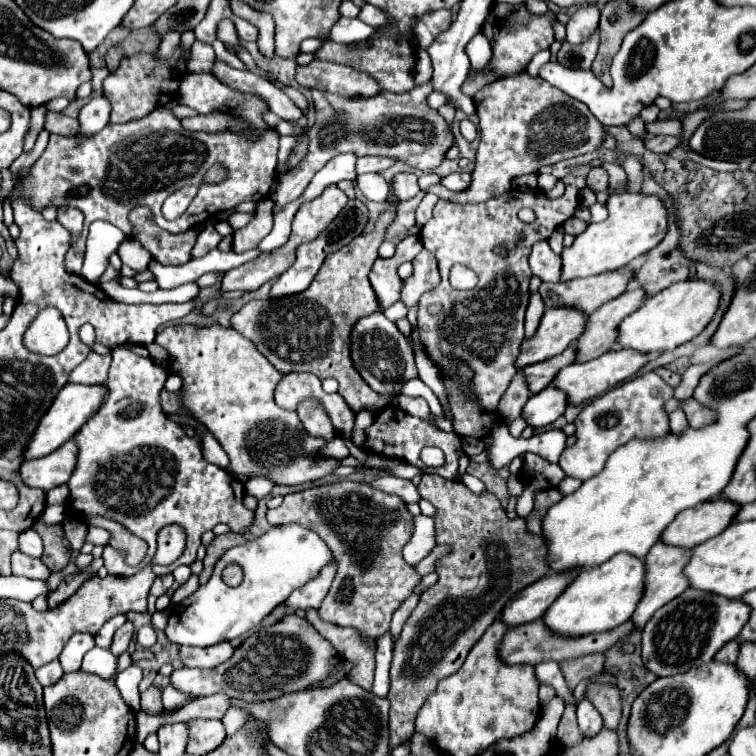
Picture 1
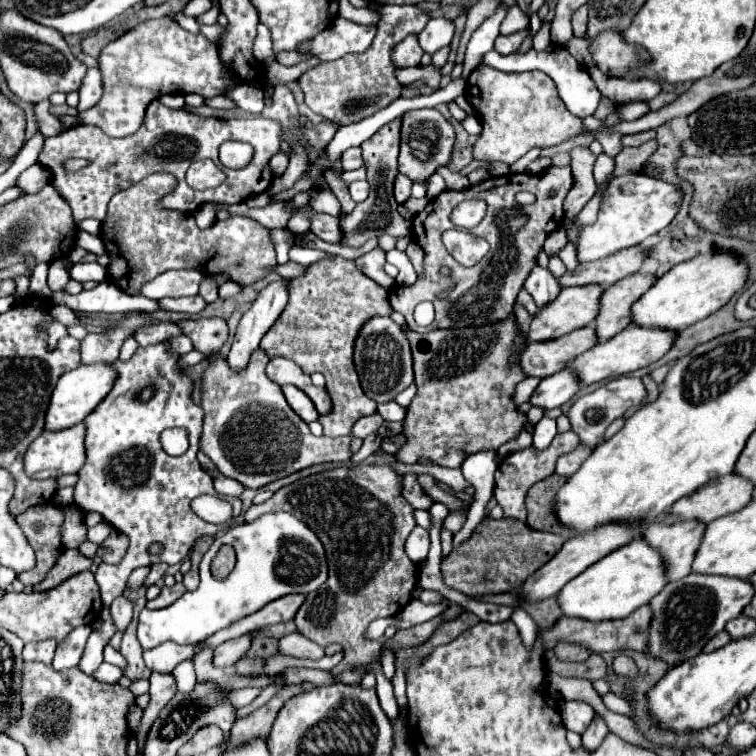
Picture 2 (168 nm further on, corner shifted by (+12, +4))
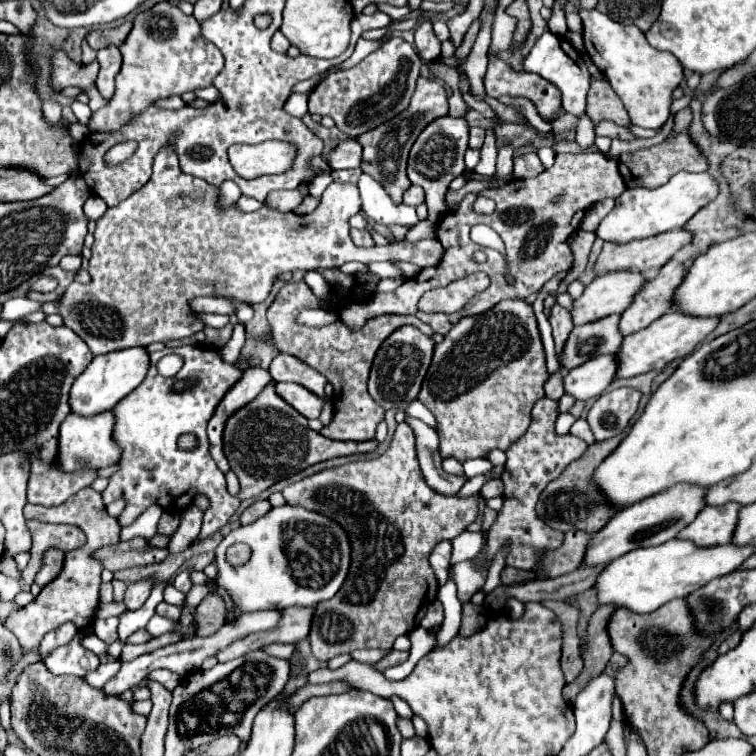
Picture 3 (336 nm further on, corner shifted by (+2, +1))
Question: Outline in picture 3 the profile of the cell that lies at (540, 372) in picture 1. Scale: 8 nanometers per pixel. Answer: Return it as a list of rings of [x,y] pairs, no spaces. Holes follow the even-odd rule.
[[[610,315],[606,319],[598,319],[582,327],[574,327],[558,357],[560,367],[562,371],[570,371],[600,355],[616,353],[620,343],[622,335],[618,331],[618,315]]]

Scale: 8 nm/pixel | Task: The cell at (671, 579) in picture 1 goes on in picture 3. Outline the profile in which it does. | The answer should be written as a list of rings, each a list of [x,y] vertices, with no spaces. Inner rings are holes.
[[[728,503],[726,507],[704,507],[676,539],[690,539],[696,547],[716,547],[728,543],[738,519],[738,509],[740,507],[736,503]]]

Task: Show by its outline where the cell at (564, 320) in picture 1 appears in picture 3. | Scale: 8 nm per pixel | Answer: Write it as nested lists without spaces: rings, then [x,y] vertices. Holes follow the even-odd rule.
[[[610,273],[596,277],[574,301],[570,311],[574,325],[586,325],[614,313],[622,313],[642,287],[640,273]]]

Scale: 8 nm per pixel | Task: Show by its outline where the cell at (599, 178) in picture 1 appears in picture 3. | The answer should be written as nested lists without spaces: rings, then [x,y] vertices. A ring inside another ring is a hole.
[[[586,115],[580,117],[580,123],[578,123],[578,129],[576,129],[576,143],[582,147],[582,149],[588,149],[594,145],[594,127],[590,123],[590,119]]]

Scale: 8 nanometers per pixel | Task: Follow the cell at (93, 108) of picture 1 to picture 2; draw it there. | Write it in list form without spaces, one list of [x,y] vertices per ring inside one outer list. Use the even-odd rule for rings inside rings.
[[[88,68],[78,94],[80,94],[78,112],[84,112],[84,110],[92,108],[94,104],[98,104],[98,100],[102,96],[102,72],[100,72],[100,68]]]

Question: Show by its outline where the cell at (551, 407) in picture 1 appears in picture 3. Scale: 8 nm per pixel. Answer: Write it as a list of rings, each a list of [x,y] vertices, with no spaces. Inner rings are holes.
[[[614,355],[590,359],[590,363],[584,363],[582,367],[576,367],[574,371],[568,371],[564,375],[564,393],[572,395],[576,401],[596,399],[612,383],[614,371],[616,371]]]

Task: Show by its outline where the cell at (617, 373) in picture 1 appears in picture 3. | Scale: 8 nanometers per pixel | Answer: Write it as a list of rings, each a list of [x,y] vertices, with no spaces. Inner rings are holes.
[[[678,311],[664,313],[660,319],[656,319],[646,329],[624,337],[624,341],[616,353],[616,361],[618,361],[616,379],[628,379],[628,377],[636,377],[636,375],[642,375],[648,371],[660,371],[670,361],[690,355],[696,349],[696,345],[702,343],[706,339],[706,335],[714,331],[718,321],[720,321],[718,317],[698,319],[698,317],[682,315]]]

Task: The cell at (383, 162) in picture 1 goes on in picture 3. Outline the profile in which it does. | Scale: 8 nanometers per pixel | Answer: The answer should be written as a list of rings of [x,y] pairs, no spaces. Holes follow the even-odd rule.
[[[356,139],[342,141],[330,155],[328,163],[332,169],[356,169],[362,163],[362,145]]]

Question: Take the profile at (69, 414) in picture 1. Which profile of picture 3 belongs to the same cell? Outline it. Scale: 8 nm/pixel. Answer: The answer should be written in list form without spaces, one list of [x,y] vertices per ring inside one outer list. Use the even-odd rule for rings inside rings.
[[[142,347],[126,349],[126,351],[114,351],[110,355],[98,355],[90,361],[86,371],[76,377],[72,391],[70,391],[70,409],[76,415],[82,417],[94,417],[102,411],[114,409],[114,405],[124,399],[128,393],[132,393],[144,379],[148,371],[148,353]]]

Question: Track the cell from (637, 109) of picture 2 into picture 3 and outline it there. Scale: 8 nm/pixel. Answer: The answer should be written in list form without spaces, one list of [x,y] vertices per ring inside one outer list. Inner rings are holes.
[[[580,11],[584,23],[584,47],[594,65],[608,77],[634,125],[658,129],[670,115],[672,93],[682,81],[682,65],[674,55],[654,49],[644,33],[634,25],[620,25],[600,11]],[[650,91],[650,95],[646,95]]]

